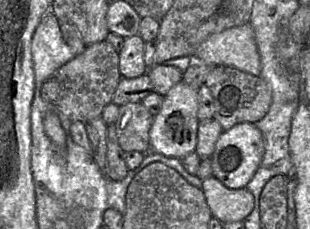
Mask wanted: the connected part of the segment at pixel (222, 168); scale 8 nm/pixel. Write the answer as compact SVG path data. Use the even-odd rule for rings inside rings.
M242 122L224 130L219 136L211 156L213 177L230 189L245 188L252 179L264 153L264 138L253 124Z

